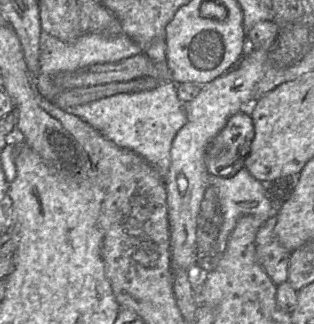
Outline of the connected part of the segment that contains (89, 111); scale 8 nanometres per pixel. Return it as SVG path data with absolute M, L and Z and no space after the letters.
M174 82L141 93L120 93L66 110L84 120L117 146L131 150L148 161L165 178L176 133L186 124L184 104L178 99Z

